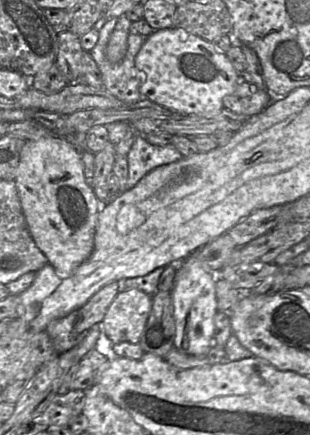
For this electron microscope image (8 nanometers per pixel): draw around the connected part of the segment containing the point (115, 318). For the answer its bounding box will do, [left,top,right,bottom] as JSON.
[100,289,152,344]

